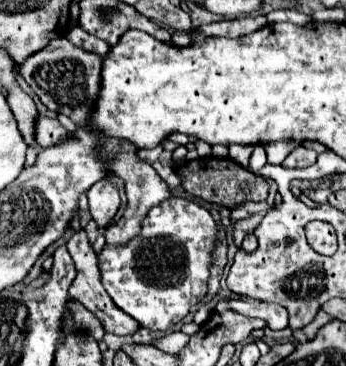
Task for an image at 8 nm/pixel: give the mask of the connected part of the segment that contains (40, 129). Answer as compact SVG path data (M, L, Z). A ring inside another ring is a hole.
M39 115L35 121L35 141L41 147L53 147L57 143L61 143L63 139L67 139L67 129L61 127L61 123L57 119L49 119Z

